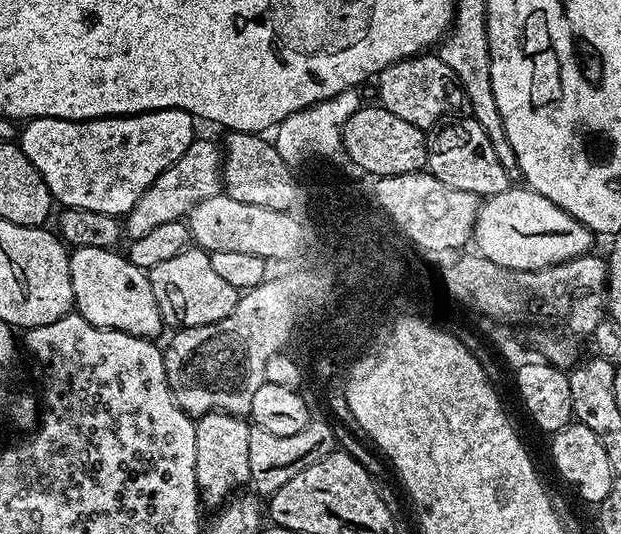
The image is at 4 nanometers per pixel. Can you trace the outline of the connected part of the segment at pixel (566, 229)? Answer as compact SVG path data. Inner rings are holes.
M512 185L482 200L475 222L473 247L489 261L509 270L539 271L588 254L592 250L591 239L593 232L565 213L565 209L553 205L553 201L526 185Z

